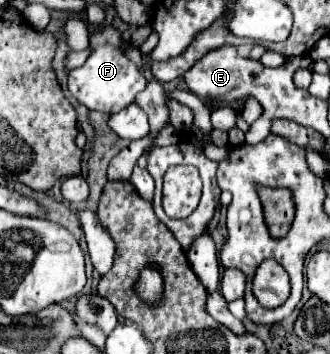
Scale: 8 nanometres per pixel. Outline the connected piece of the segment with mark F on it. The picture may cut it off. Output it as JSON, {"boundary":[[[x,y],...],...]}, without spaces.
{"boundary":[[[107,24],[100,27],[102,28],[94,28],[94,32],[89,38],[89,45],[92,47],[93,52],[88,56],[88,60],[84,62],[84,66],[80,66],[68,74],[68,90],[72,92],[72,96],[78,102],[88,106],[90,110],[106,112],[106,114],[112,116],[112,114],[124,110],[126,106],[130,106],[134,102],[136,94],[140,90],[144,90],[146,78],[136,68],[136,64],[132,64],[118,50],[118,46],[122,44],[118,30]]]}

